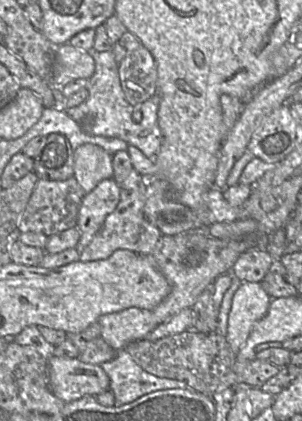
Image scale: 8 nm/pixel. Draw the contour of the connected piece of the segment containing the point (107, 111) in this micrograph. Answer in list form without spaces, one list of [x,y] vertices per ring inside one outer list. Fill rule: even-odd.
[[[112,50],[98,52],[89,51],[95,61],[95,71],[87,82],[88,98],[80,105],[65,109],[65,112],[77,123],[83,123],[86,118],[93,121],[88,134],[119,138],[128,145],[139,149],[147,158],[154,158],[161,146],[161,130],[158,124],[160,97],[156,93],[149,100],[132,106],[125,98],[118,76],[118,63]],[[139,110],[142,114],[139,123],[134,122],[132,113]]]

